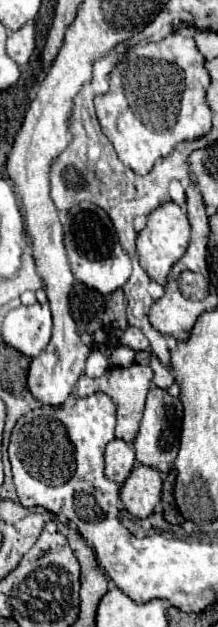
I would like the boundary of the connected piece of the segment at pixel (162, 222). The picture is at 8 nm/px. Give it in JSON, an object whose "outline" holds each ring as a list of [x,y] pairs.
{"outline":[[[170,201],[170,203],[160,205],[158,209],[154,209],[148,215],[146,227],[138,233],[138,239],[136,239],[136,253],[138,253],[140,265],[144,267],[148,277],[158,281],[160,285],[166,285],[172,265],[186,253],[188,241],[190,241],[190,223],[186,219],[186,213],[176,203]]]}

